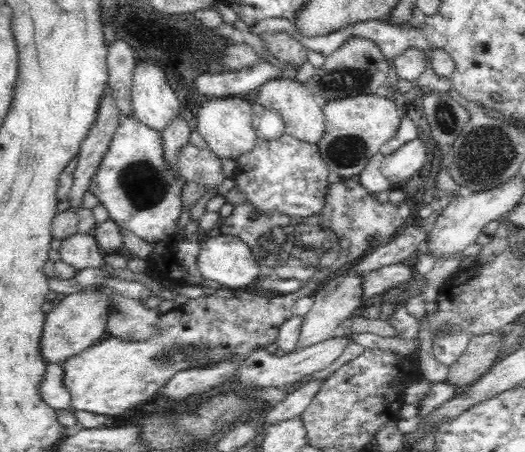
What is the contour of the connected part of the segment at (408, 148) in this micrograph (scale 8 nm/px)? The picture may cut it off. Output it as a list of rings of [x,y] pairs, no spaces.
[[[415,138],[402,144],[393,153],[386,155],[382,162],[381,171],[392,185],[398,181],[410,179],[422,167],[425,159],[424,143],[419,138]]]

